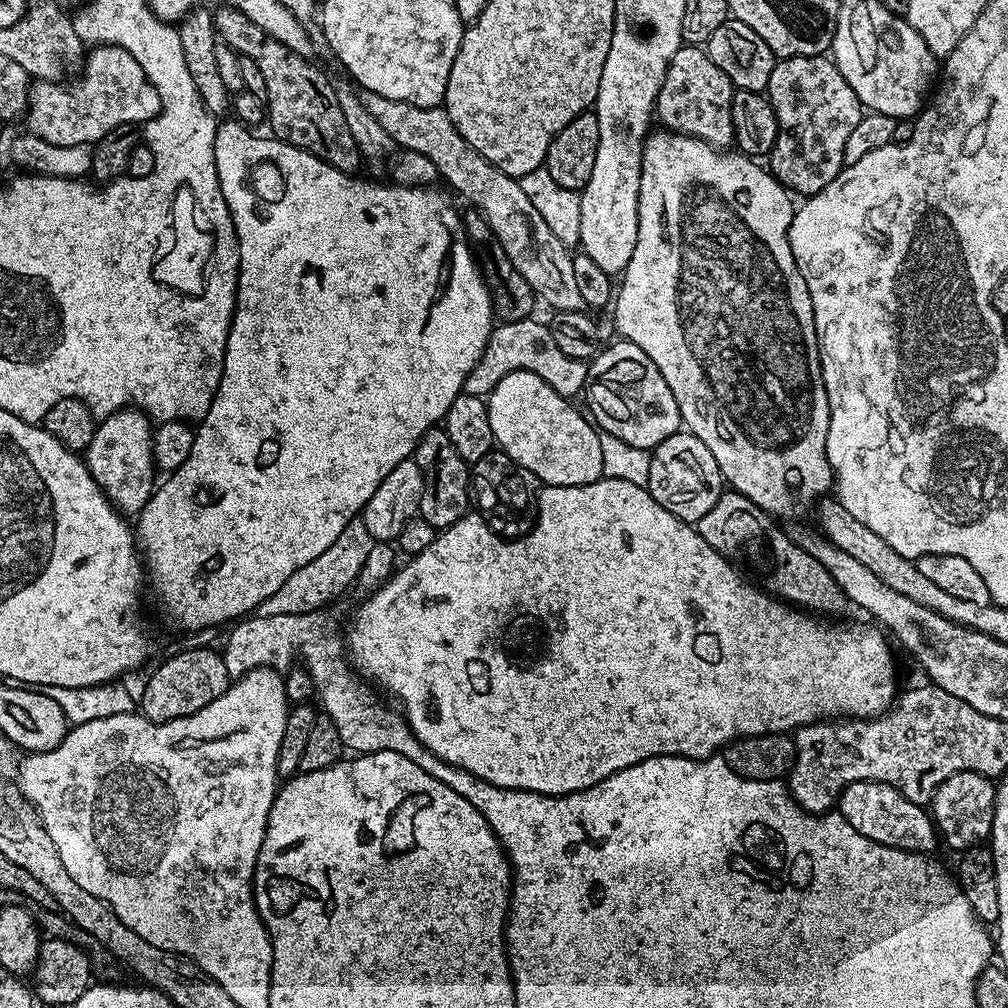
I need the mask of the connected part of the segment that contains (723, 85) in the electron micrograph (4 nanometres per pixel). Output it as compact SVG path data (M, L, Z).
M682 46L674 54L674 58L668 60L666 78L658 90L658 98L654 109L657 121L661 120L663 127L670 132L678 132L681 136L693 136L702 142L721 150L727 149L736 139L734 134L734 122L732 121L732 94L734 85L718 66L710 59L707 51L700 46Z

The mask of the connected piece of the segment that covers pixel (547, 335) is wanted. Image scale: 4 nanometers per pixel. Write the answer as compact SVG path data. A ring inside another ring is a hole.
M533 317L518 322L499 323L493 327L487 340L487 350L463 383L463 392L471 397L486 398L506 374L526 371L538 374L559 396L573 399L587 387L588 365L587 361L570 358L562 353L547 323L542 324Z

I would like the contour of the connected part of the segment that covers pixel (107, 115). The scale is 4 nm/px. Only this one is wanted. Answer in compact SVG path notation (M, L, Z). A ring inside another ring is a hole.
M101 44L87 53L79 73L80 81L68 85L68 82L42 80L31 85L26 121L27 131L37 140L45 140L54 146L77 146L83 143L95 145L110 130L125 126L143 126L160 113L160 95L154 85L148 81L148 75L134 62L126 50L116 44Z

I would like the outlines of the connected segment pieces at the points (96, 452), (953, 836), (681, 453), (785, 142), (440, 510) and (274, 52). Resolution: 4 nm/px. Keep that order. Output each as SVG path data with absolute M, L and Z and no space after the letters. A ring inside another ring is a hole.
M129 406L103 417L96 425L94 438L82 454L94 482L103 490L113 508L124 518L135 518L150 502L158 484L156 464L152 461L154 424L143 412Z
M959 772L936 787L932 795L930 815L941 841L952 848L967 850L980 845L991 837L994 822L996 784L977 772Z
M687 430L675 432L661 442L657 448L651 449L650 472L647 485L648 493L670 514L686 523L695 525L718 502L726 481L718 470L718 462L714 462L714 454L706 450L706 442L693 436Z
M824 54L785 56L777 59L774 70L770 74L766 95L778 122L778 134L770 153L772 175L793 193L801 192L801 197L804 198L822 191L827 184L834 182L840 169L845 167L843 150L846 147L846 140L862 117L862 105L859 98L847 85L846 79L839 72L834 60Z
M443 427L431 428L425 436L416 443L414 459L418 470L422 470L424 489L422 502L418 513L419 519L430 522L430 526L443 530L458 522L470 511L468 499L468 473L470 466L454 450L450 438L444 433Z
M221 6L220 9L215 9L214 19L217 37L223 43L231 46L235 52L252 59L262 69L262 78L266 78L266 90L264 91L267 109L266 124L267 127L272 127L271 135L290 146L314 154L322 162L326 162L338 170L349 174L359 173L362 157L354 142L354 137L350 134L350 129L346 127L346 114L342 114L342 106L338 106L333 81L328 81L327 74L322 69L315 68L309 57L299 56L294 50L282 46L282 42L278 42L278 38L270 38L270 34L266 34L266 30L262 30L262 26L254 26L254 22L250 22L250 18L246 18L246 14L242 14L237 8Z

